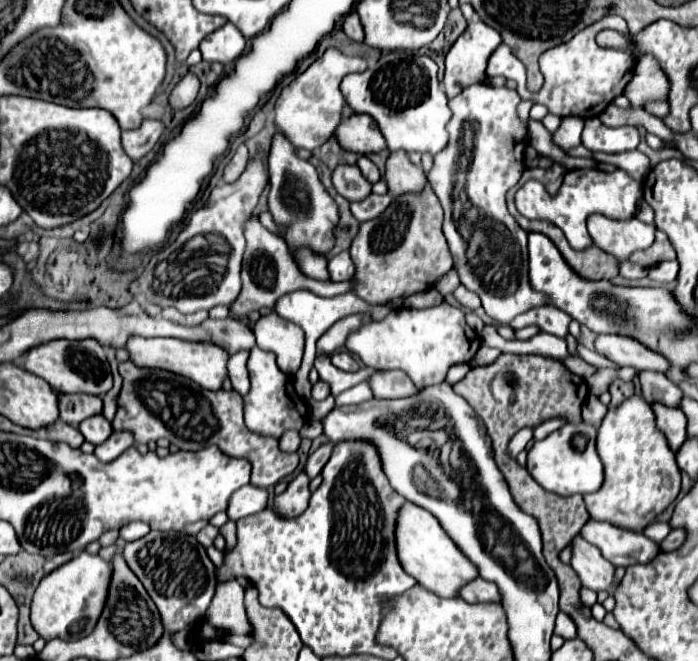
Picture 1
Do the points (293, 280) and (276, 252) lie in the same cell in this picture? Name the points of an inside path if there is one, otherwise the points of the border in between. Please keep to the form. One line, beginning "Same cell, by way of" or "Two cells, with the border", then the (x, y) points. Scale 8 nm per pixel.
Same cell, by way of (288, 265)

